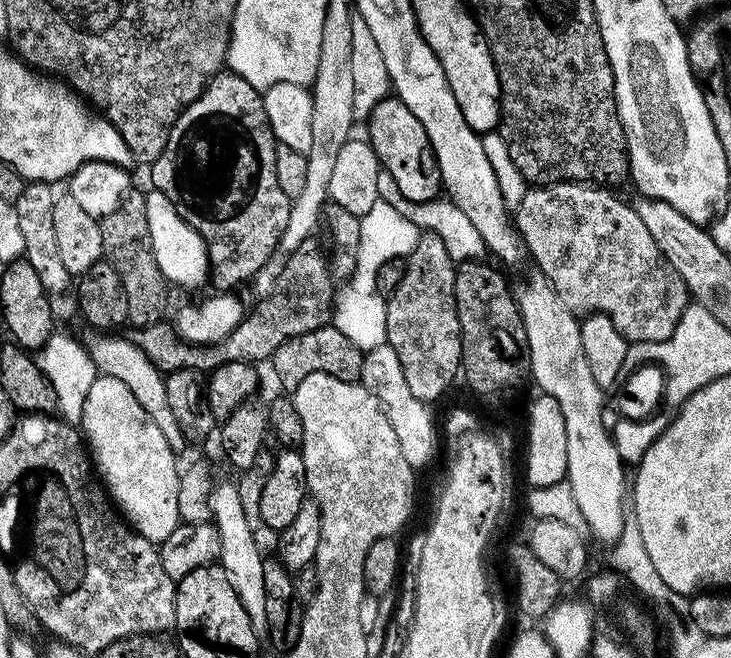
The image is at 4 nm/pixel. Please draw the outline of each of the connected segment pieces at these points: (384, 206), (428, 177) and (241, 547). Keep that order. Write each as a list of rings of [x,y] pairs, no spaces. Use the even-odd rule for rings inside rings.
[[[376,200],[370,210],[360,219],[361,237],[359,238],[358,262],[355,273],[335,295],[333,301],[332,326],[348,338],[361,351],[376,349],[386,342],[384,331],[385,297],[377,290],[376,276],[386,261],[407,257],[416,248],[421,235],[419,229],[408,218],[399,214],[394,206],[385,200]]]
[[[388,94],[383,100],[378,101],[369,113],[366,125],[368,125],[366,139],[371,144],[376,157],[380,159],[381,169],[388,172],[390,178],[394,178],[394,182],[398,182],[398,190],[402,190],[402,198],[415,204],[425,204],[441,195],[440,172],[426,130],[400,99]]]
[[[217,483],[208,498],[208,509],[212,512],[211,523],[216,525],[220,539],[220,559],[218,563],[226,570],[226,578],[230,578],[230,586],[238,594],[242,606],[246,606],[246,614],[250,614],[250,622],[258,634],[267,633],[266,626],[266,582],[264,581],[265,557],[260,556],[260,548],[256,545],[257,533],[252,531],[246,522],[245,511],[242,510],[236,484]]]

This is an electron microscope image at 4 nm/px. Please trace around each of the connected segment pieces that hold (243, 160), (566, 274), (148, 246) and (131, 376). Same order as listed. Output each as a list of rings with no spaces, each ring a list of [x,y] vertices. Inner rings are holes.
[[[224,68],[216,72],[198,99],[176,119],[162,154],[149,165],[151,187],[160,190],[176,212],[203,238],[207,246],[210,284],[215,291],[232,292],[242,282],[251,281],[280,245],[293,201],[283,193],[275,177],[277,143],[266,117],[263,93],[232,69]]]
[[[561,180],[558,184],[542,184],[529,187],[528,193],[522,198],[522,206],[518,206],[514,210],[514,227],[519,232],[521,239],[524,240],[527,255],[531,258],[533,256],[536,259],[536,264],[540,267],[537,269],[552,283],[552,288],[558,294],[558,298],[569,310],[575,312],[577,317],[591,316],[592,313],[605,315],[606,318],[610,318],[611,322],[625,339],[631,343],[662,342],[666,338],[670,338],[670,334],[674,334],[674,330],[677,328],[677,324],[690,302],[688,289],[678,271],[674,270],[670,266],[670,262],[663,256],[662,250],[654,242],[650,231],[646,230],[645,223],[639,218],[633,205],[628,200],[627,202],[615,200],[608,192],[611,191],[607,187],[597,186],[591,182],[577,182],[575,180]]]
[[[136,190],[127,192],[118,210],[114,210],[114,214],[102,217],[100,229],[103,259],[107,260],[110,266],[114,266],[114,270],[118,270],[118,278],[122,278],[122,286],[126,289],[128,324],[137,324],[135,327],[143,330],[148,324],[161,323],[165,319],[164,311],[168,308],[170,284],[165,280],[155,260],[149,223],[146,222],[145,193]]]
[[[96,334],[92,341],[87,341],[86,347],[90,358],[96,364],[96,371],[101,376],[113,376],[118,378],[118,382],[126,382],[126,387],[134,398],[138,398],[138,406],[154,418],[154,426],[166,434],[166,442],[173,450],[180,450],[183,444],[186,444],[186,438],[178,426],[178,418],[174,418],[174,410],[170,410],[170,401],[166,398],[166,382],[164,381],[165,373],[150,362],[147,354],[136,345],[135,339],[120,334]]]

